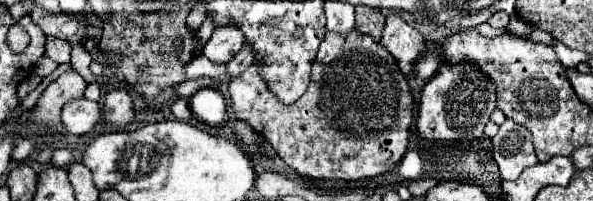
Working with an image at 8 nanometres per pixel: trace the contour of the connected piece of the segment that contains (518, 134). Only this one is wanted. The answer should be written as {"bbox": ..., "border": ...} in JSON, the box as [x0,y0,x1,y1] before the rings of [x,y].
{"bbox":[492,120,538,180],"border":[[[506,120],[498,128],[498,134],[492,138],[492,156],[502,180],[516,180],[524,168],[538,164],[530,132],[514,120]]]}

